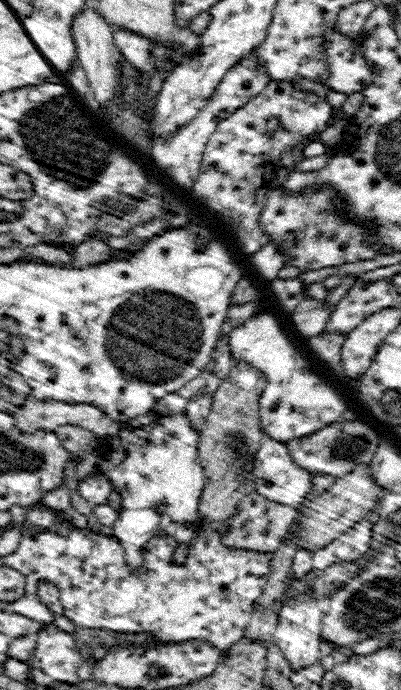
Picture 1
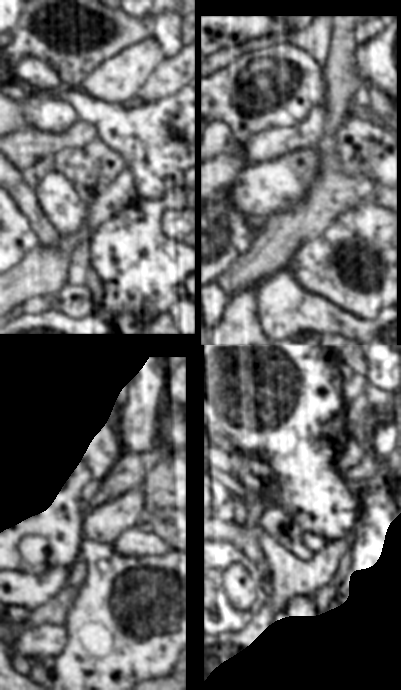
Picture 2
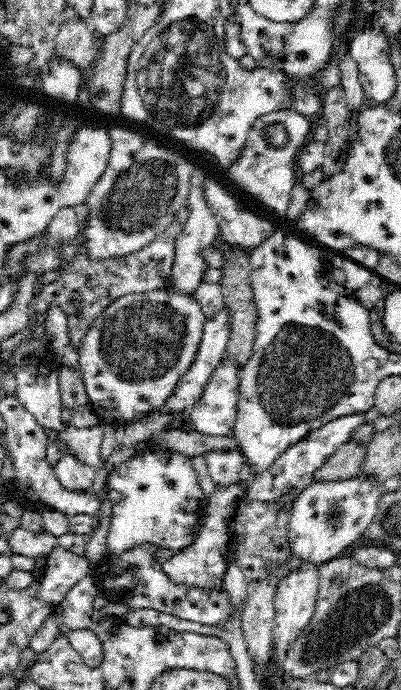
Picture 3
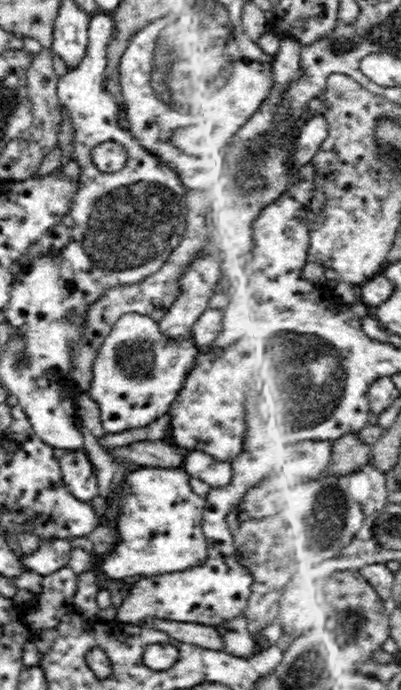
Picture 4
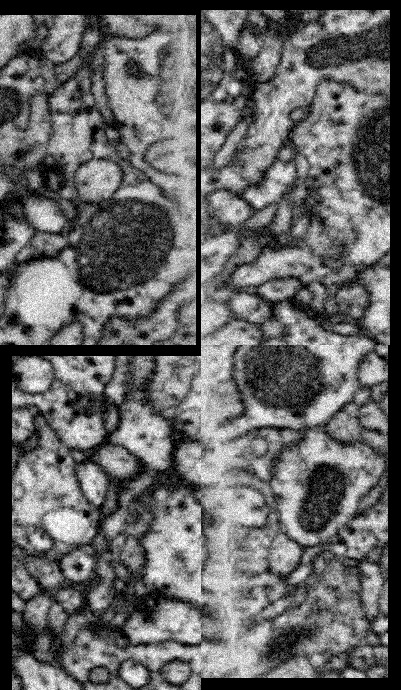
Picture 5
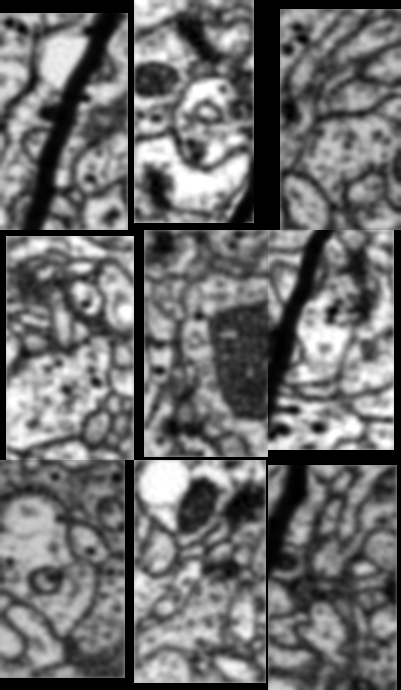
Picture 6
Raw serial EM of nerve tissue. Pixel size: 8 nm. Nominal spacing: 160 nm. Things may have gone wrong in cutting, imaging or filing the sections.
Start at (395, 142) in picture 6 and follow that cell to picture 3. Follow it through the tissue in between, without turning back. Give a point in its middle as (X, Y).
(215, 413)

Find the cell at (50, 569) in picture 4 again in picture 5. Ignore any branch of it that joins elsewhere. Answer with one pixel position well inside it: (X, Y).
(78, 566)

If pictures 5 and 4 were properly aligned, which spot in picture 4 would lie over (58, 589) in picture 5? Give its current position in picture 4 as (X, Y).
(48, 579)

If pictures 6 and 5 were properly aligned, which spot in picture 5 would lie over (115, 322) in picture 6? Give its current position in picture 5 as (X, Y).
(373, 322)

